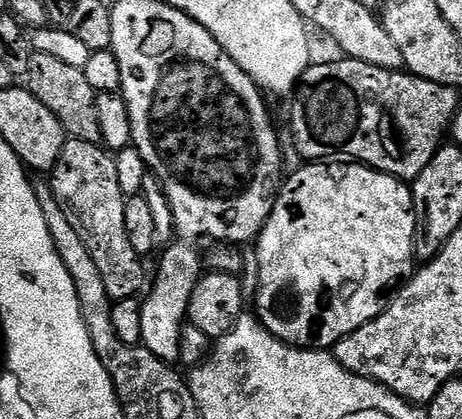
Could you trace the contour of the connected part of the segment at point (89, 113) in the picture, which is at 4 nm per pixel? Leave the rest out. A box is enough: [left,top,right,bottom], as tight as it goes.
[26,53,102,143]

